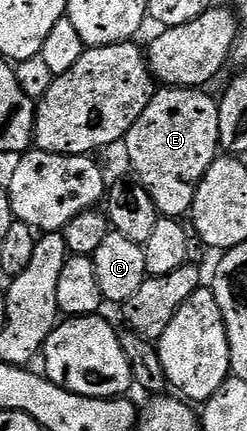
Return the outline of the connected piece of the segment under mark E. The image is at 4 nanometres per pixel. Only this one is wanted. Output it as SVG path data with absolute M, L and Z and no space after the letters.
M162 87L155 92L154 97L144 107L144 115L132 123L124 138L126 145L126 157L134 168L133 176L152 195L152 203L156 203L159 214L162 217L182 219L189 214L196 187L200 187L200 179L212 167L212 163L220 156L220 111L218 101L206 94L205 88L176 89L173 87Z

